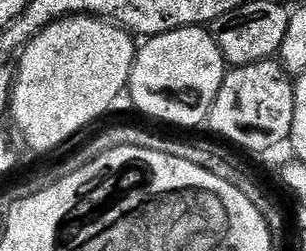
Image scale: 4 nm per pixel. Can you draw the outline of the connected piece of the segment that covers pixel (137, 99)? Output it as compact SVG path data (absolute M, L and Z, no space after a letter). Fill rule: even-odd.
M205 26L181 27L147 38L143 43L146 44L137 48L128 84L128 96L134 102L135 109L150 119L159 119L174 127L198 127L201 123L203 126L210 118L210 110L228 70L226 58L220 53L220 45L216 45L213 35Z

